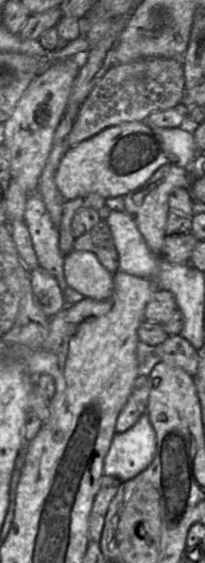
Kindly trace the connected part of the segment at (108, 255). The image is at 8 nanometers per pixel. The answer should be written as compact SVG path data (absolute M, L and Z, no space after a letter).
M104 206L99 211L100 220L87 233L76 238L73 243L73 250L87 251L96 255L101 265L110 273L114 274L119 270L119 258L112 233L105 221L107 211Z

